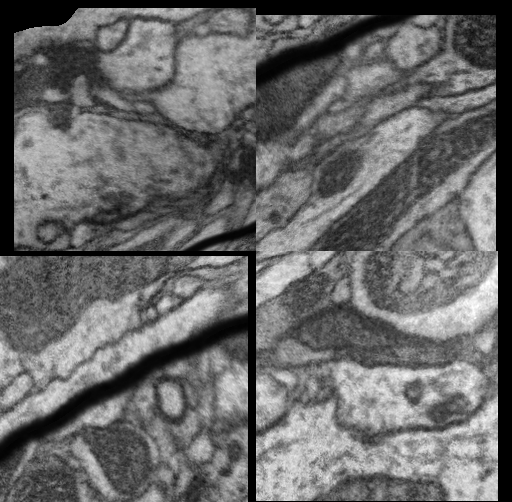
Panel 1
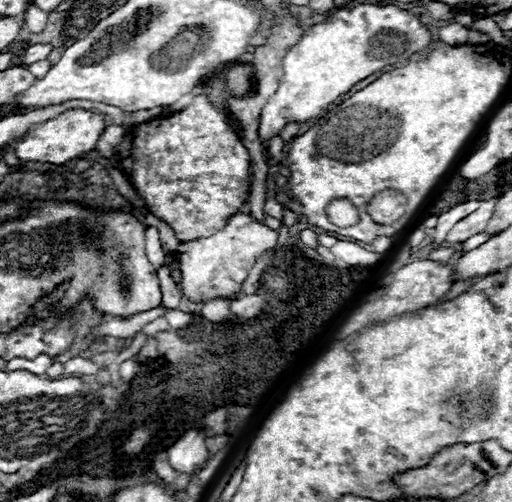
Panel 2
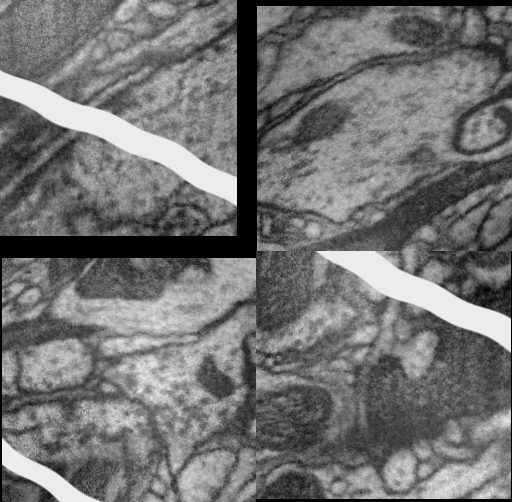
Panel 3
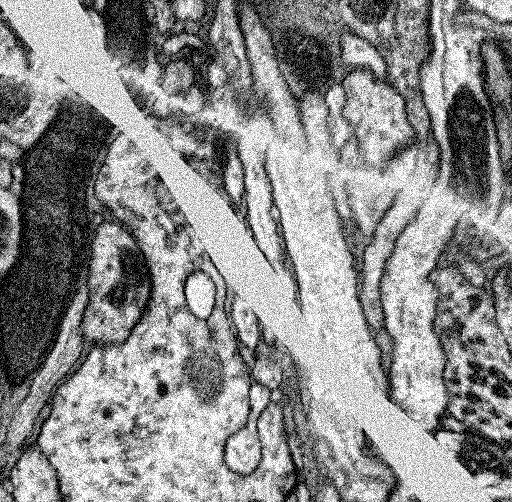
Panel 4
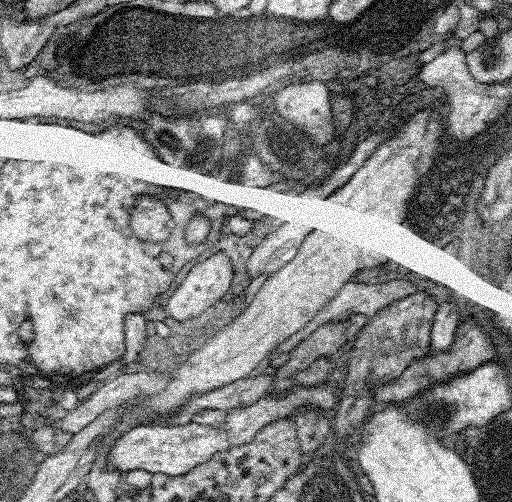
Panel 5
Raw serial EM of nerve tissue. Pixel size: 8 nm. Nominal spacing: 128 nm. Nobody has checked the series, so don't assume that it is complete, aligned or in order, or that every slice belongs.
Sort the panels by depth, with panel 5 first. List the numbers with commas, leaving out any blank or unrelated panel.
5, 4, 1, 3, 2

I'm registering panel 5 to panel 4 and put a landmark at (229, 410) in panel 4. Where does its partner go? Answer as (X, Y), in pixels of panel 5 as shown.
(108, 294)

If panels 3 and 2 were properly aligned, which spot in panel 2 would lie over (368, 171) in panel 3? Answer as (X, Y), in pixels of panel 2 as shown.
(391, 198)

